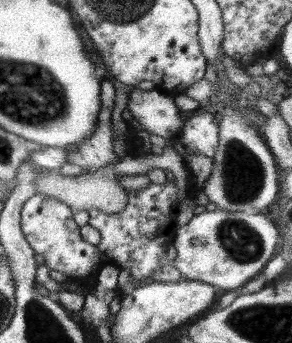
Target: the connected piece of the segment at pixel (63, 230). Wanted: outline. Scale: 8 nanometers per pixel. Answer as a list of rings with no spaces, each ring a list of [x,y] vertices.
[[[41,193],[34,194],[21,209],[21,228],[26,241],[36,254],[44,257],[45,265],[51,270],[63,271],[76,279],[76,283],[94,287],[97,271],[103,265],[102,256],[95,245],[82,239],[80,226],[73,218],[74,211],[55,197]]]

